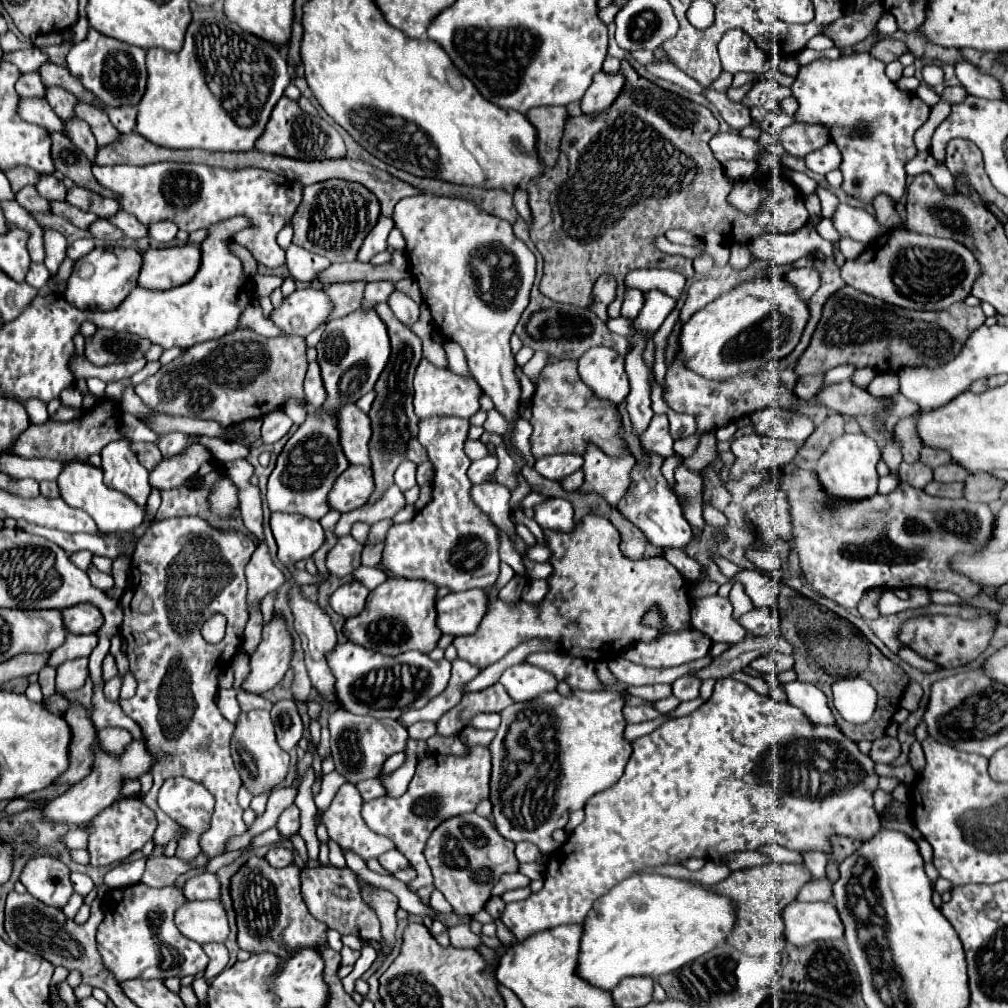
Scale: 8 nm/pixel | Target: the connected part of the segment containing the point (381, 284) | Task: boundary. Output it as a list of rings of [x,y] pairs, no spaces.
[[[377,281],[377,283],[369,283],[365,289],[365,301],[363,301],[363,309],[375,309],[377,303],[383,303],[389,299],[389,295],[393,293],[393,285],[387,281]]]

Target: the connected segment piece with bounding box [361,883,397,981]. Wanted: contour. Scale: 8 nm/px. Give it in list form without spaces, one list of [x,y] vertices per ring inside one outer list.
[[[363,883],[363,895],[365,895],[365,901],[377,911],[379,919],[381,919],[381,927],[383,927],[383,941],[381,941],[381,947],[383,947],[383,957],[379,957],[371,969],[361,977],[361,979],[369,979],[369,975],[385,961],[385,957],[389,955],[391,947],[393,947],[393,941],[395,941],[395,929],[397,929],[397,917],[395,917],[395,911],[397,911],[397,897],[393,893],[389,893],[387,889],[377,889],[377,887],[371,887],[367,883]]]

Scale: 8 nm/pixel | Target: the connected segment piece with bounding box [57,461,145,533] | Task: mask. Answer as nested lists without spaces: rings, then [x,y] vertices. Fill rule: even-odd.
[[[71,461],[63,467],[61,475],[57,477],[57,485],[61,491],[61,499],[75,509],[85,511],[91,515],[91,519],[97,523],[99,531],[103,533],[113,533],[113,531],[133,531],[143,523],[145,517],[145,507],[137,507],[131,499],[125,499],[119,491],[113,491],[105,487],[103,483],[103,471],[99,467],[93,467],[89,463],[81,461]]]

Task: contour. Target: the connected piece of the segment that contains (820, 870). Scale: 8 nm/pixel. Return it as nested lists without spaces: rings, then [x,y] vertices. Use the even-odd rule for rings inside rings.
[[[811,851],[811,853],[801,853],[803,855],[803,863],[809,867],[813,879],[825,877],[825,867],[827,867],[827,855],[821,851]]]

